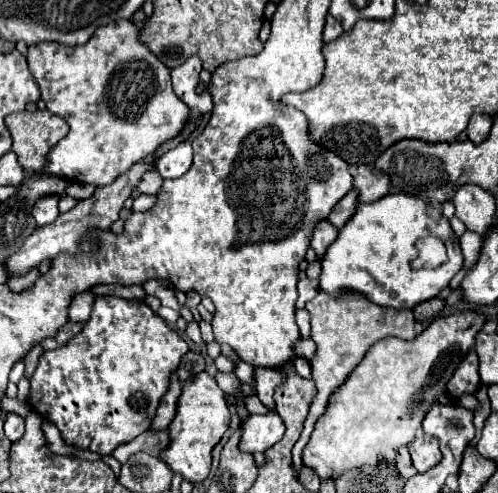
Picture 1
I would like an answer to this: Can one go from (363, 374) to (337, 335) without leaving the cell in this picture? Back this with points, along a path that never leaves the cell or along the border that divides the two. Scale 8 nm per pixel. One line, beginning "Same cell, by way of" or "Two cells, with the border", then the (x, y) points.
Two cells, with the border (330, 396), (332, 393), (335, 393), (335, 390), (338, 390), (338, 387), (343, 382), (346, 382), (350, 373), (362, 362), (370, 347), (386, 337)

